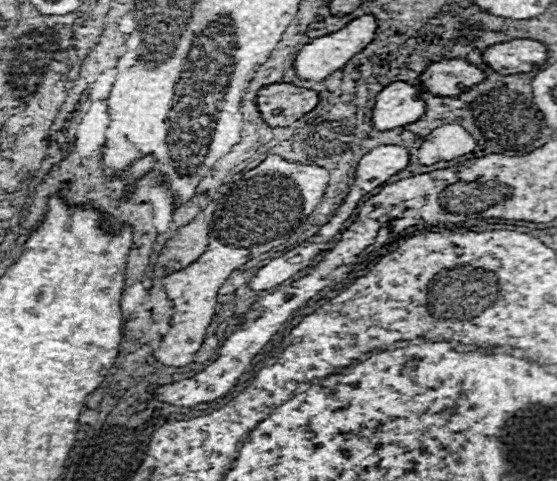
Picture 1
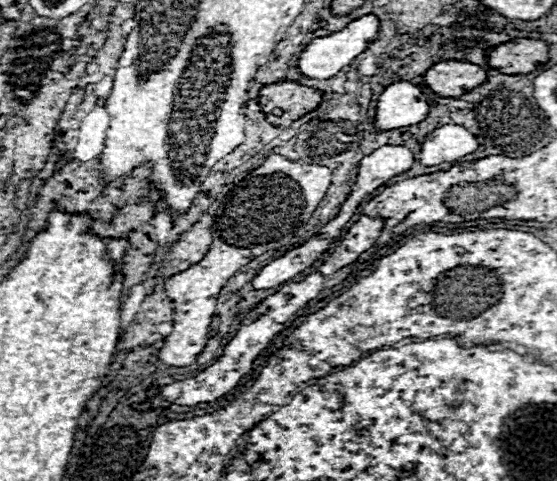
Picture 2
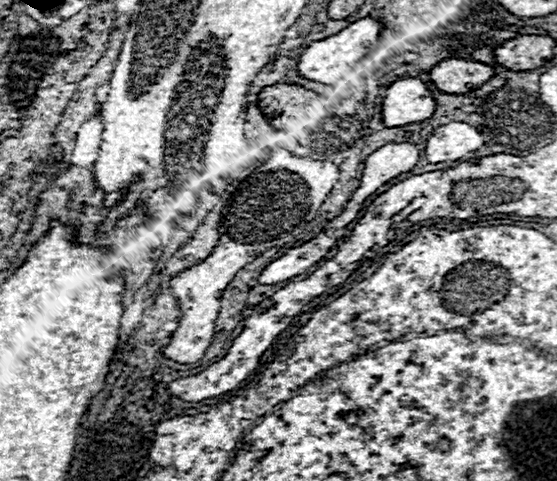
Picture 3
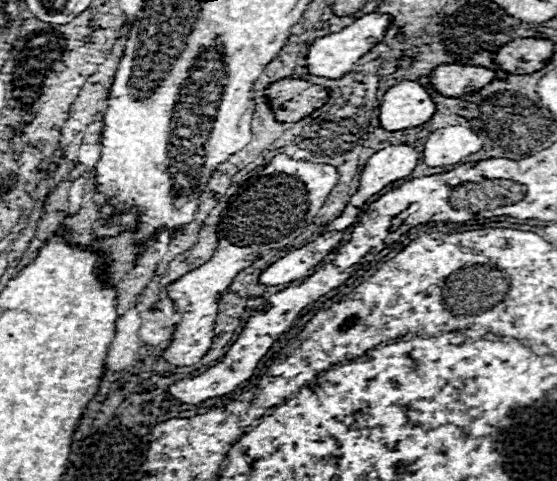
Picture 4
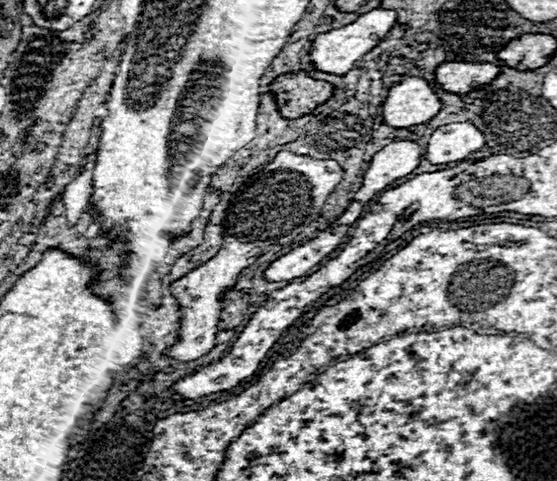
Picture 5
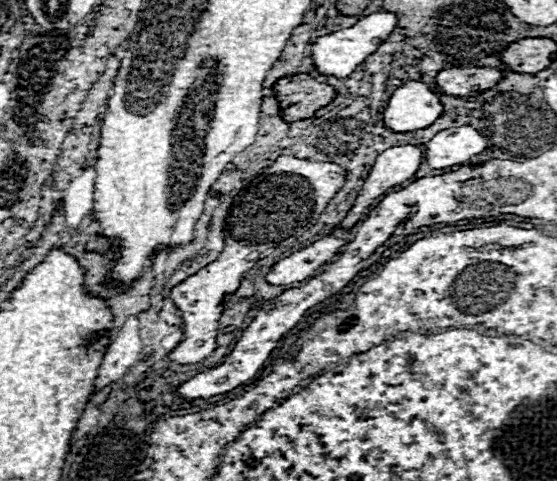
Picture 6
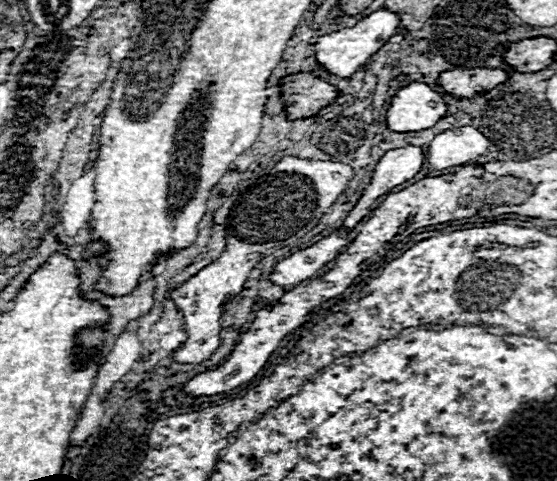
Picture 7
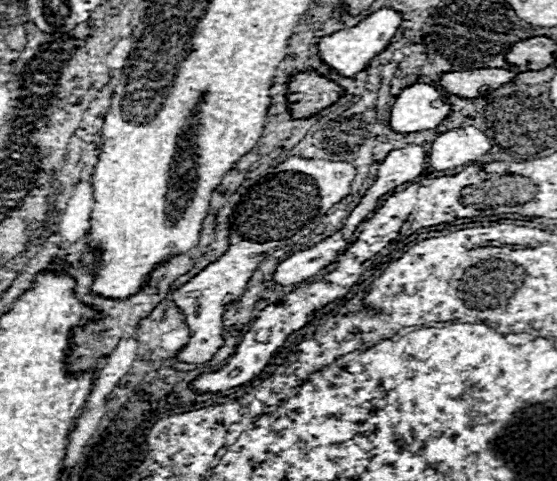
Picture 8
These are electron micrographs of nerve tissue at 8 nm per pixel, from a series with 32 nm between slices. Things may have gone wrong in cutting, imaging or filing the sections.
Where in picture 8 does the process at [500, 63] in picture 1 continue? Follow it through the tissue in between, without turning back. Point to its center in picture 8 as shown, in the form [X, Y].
[536, 54]

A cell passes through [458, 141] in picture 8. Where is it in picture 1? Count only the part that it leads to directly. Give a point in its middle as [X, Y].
[445, 143]

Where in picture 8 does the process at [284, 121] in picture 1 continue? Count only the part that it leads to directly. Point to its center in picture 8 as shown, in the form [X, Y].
[308, 93]

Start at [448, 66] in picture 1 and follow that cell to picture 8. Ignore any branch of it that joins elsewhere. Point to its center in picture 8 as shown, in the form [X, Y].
[467, 84]

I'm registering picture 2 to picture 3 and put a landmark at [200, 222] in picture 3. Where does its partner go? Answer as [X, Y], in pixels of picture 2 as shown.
[196, 226]

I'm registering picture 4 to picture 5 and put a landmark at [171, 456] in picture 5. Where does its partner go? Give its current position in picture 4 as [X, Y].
[169, 460]

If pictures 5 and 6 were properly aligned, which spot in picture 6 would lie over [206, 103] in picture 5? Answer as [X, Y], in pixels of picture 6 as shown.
[207, 99]

